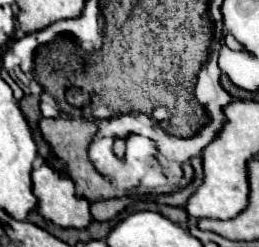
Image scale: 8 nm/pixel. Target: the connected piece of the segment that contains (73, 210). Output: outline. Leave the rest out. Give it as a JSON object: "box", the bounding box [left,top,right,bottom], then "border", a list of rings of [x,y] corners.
{"box":[33,160,91,228],"border":[[[45,160],[33,170],[33,194],[37,196],[37,212],[61,228],[85,228],[91,222],[89,200],[77,198],[73,182],[65,174],[53,170]]]}

